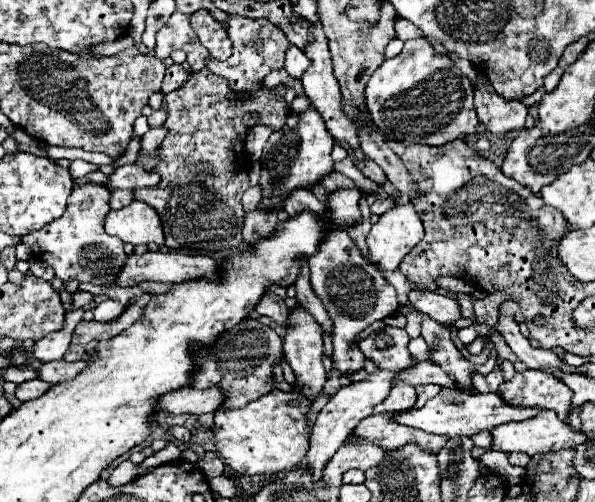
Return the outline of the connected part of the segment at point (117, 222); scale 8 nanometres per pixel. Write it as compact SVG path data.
M134 200L126 208L110 210L106 232L128 244L146 244L150 248L164 244L164 232L158 214L146 202Z

